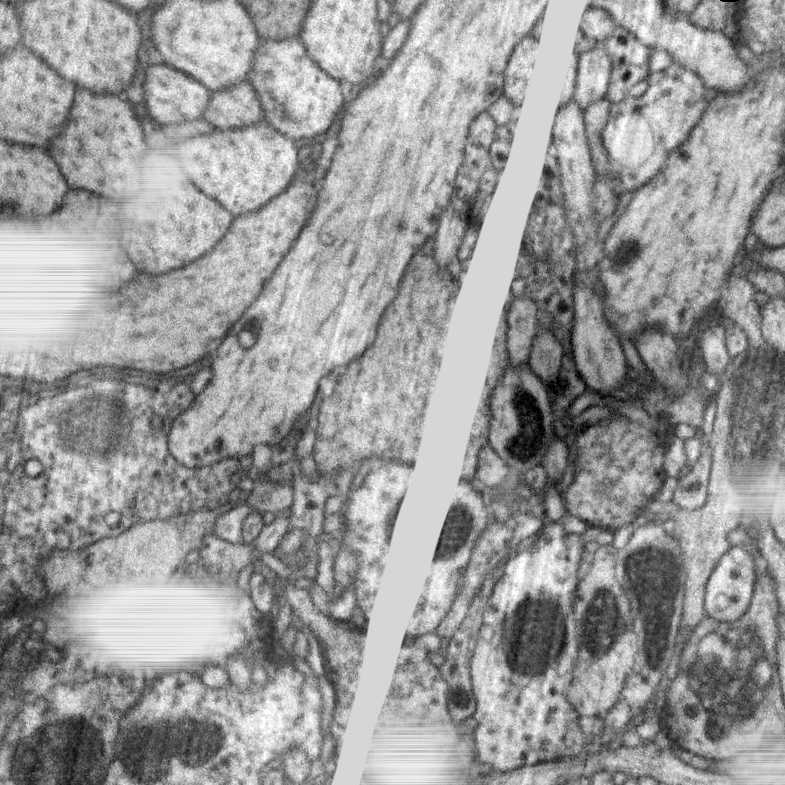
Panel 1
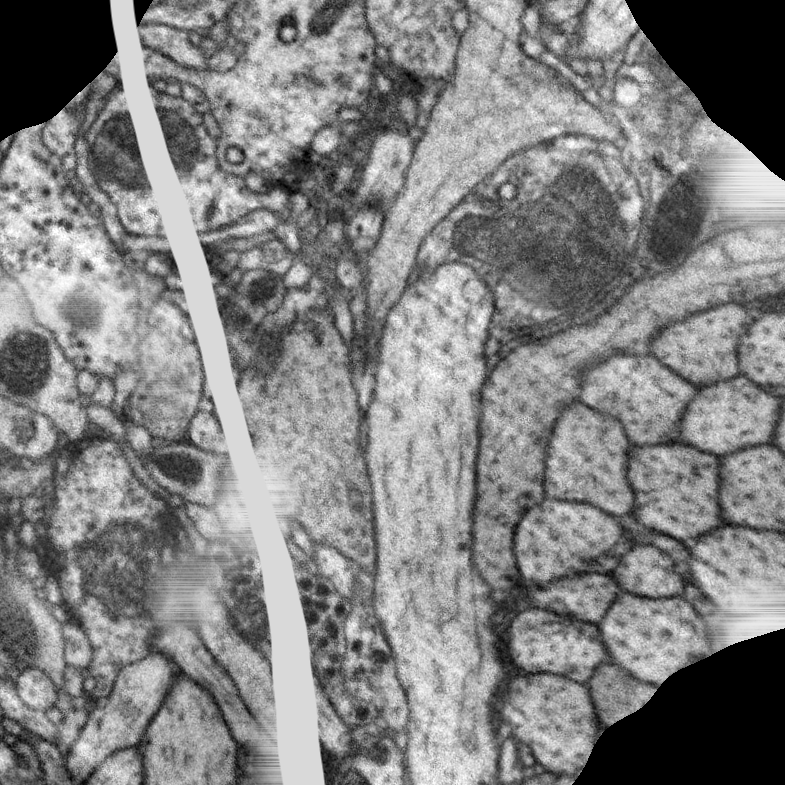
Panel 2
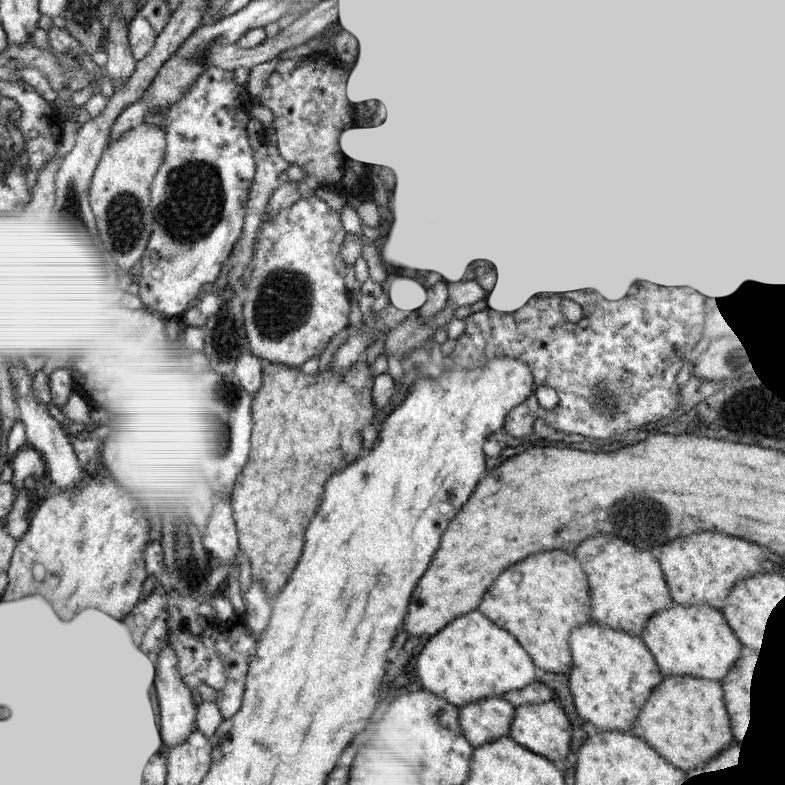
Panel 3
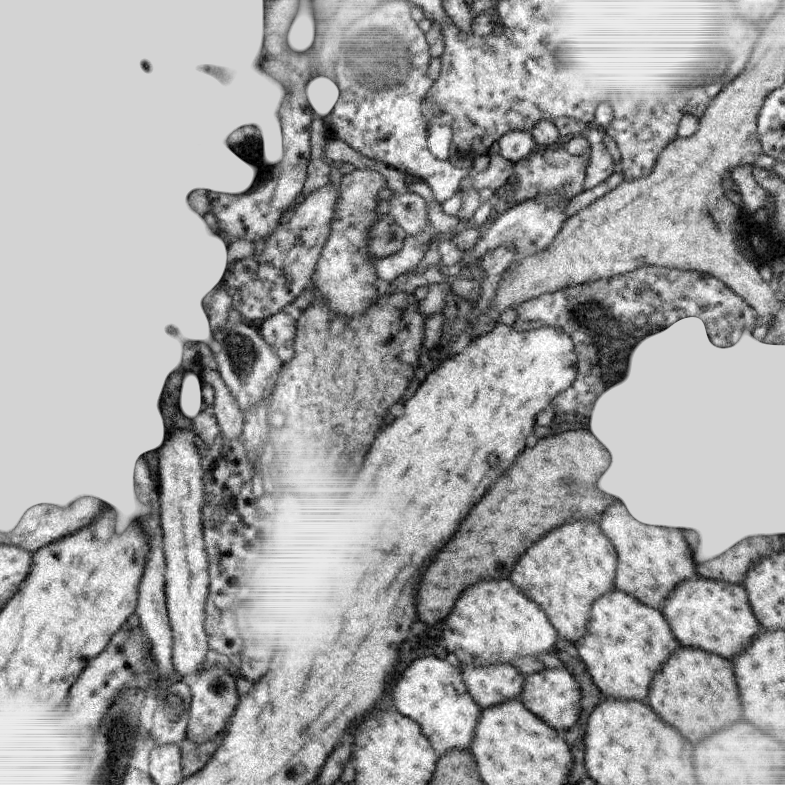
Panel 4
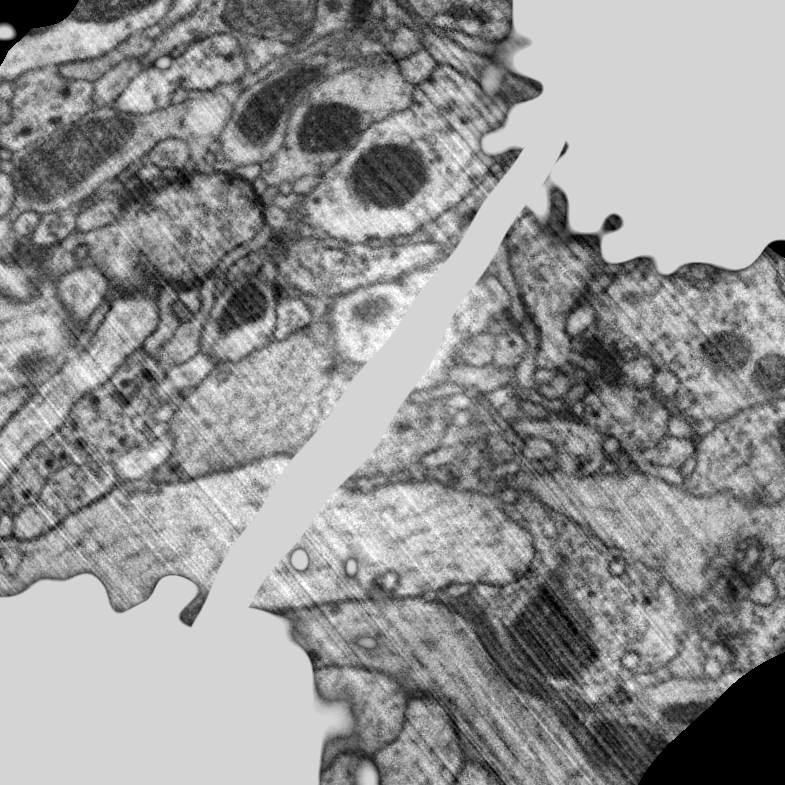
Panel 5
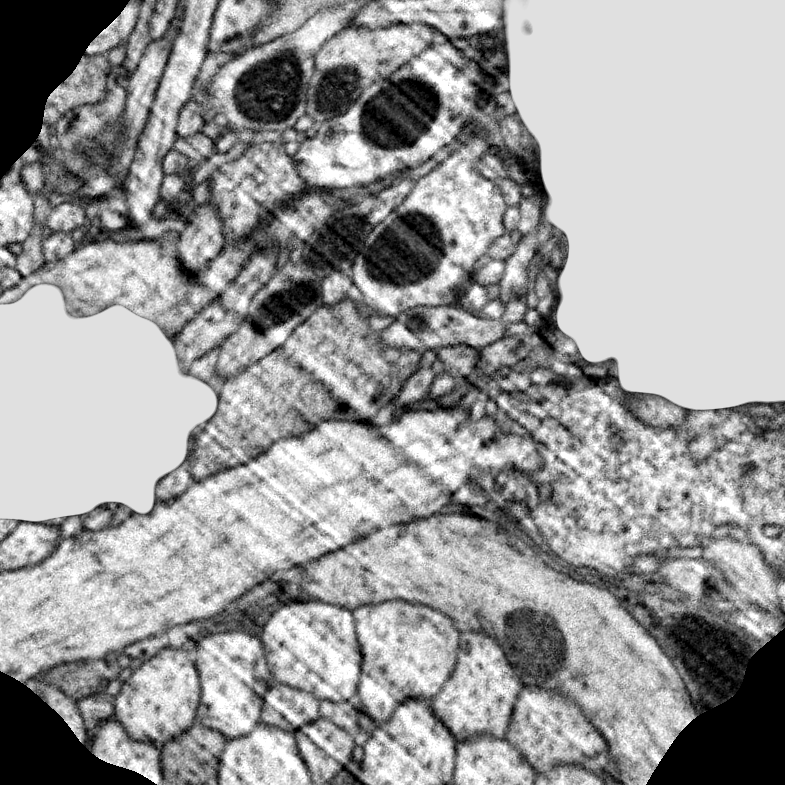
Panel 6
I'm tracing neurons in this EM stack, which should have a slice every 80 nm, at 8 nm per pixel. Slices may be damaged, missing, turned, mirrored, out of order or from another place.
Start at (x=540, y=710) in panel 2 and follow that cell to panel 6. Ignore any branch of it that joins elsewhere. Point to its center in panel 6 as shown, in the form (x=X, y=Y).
(x=158, y=703)

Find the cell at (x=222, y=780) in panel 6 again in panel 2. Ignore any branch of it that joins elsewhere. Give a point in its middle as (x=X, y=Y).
(x=653, y=640)

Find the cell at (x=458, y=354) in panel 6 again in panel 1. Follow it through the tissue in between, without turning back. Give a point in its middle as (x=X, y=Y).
(x=267, y=497)

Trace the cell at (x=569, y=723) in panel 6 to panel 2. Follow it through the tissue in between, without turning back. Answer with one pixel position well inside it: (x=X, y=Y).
(x=704, y=347)

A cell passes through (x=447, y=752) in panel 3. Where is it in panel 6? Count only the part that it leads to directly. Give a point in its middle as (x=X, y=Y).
(x=234, y=676)

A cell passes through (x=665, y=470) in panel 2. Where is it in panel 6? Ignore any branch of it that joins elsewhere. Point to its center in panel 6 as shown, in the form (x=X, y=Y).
(x=411, y=752)

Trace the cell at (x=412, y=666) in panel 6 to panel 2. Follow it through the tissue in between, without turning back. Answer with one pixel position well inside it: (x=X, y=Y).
(x=589, y=453)

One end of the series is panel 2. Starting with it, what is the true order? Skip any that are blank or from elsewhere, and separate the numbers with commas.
2, 4, 5, 1, 3, 6

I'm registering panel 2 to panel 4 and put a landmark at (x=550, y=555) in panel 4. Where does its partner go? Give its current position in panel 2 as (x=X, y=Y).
(x=572, y=460)

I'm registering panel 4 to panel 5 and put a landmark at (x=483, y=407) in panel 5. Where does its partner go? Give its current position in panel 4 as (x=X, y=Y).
(x=428, y=273)

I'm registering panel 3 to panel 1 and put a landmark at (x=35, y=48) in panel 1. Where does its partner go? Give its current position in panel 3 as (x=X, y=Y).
(x=670, y=766)

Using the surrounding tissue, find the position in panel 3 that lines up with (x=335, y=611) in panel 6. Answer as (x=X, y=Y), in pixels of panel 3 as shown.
(x=467, y=623)

